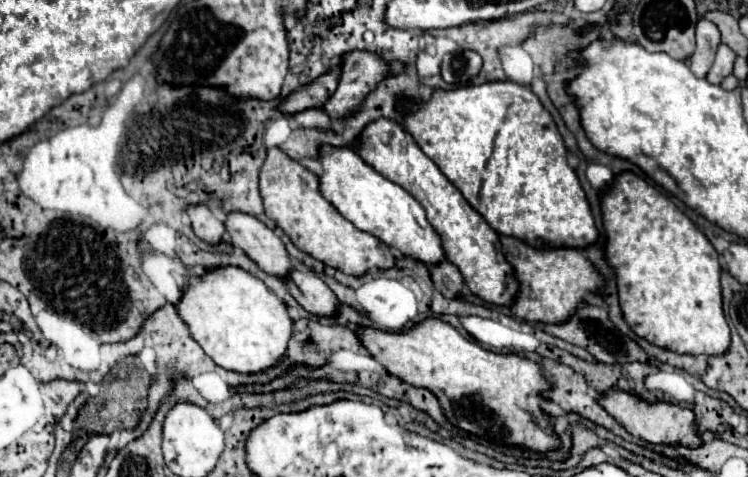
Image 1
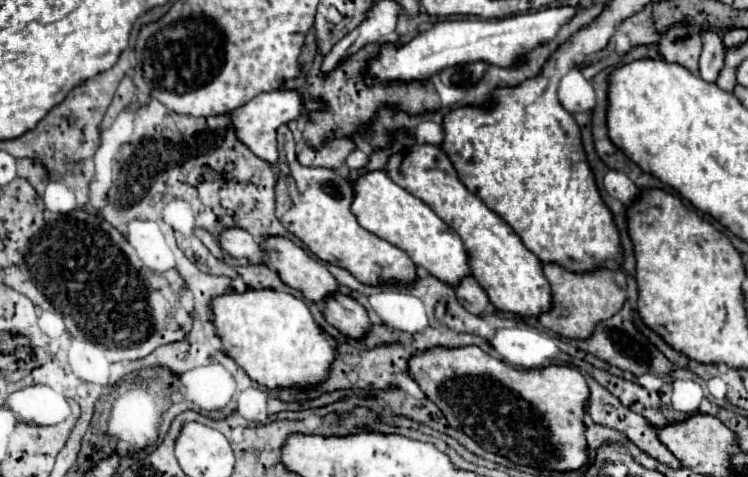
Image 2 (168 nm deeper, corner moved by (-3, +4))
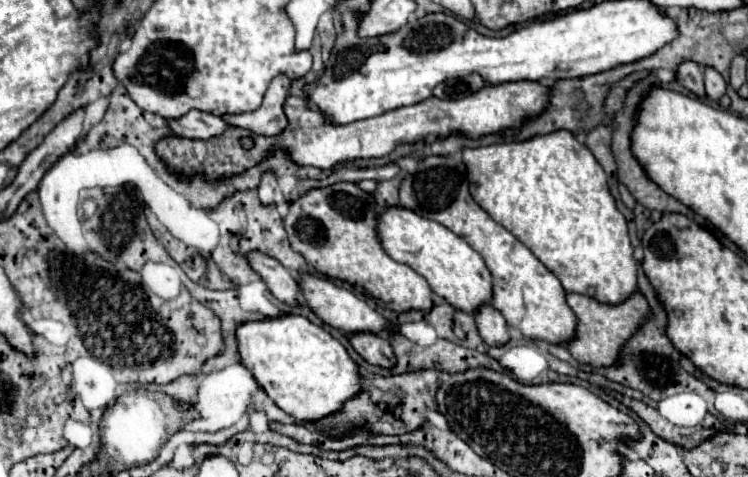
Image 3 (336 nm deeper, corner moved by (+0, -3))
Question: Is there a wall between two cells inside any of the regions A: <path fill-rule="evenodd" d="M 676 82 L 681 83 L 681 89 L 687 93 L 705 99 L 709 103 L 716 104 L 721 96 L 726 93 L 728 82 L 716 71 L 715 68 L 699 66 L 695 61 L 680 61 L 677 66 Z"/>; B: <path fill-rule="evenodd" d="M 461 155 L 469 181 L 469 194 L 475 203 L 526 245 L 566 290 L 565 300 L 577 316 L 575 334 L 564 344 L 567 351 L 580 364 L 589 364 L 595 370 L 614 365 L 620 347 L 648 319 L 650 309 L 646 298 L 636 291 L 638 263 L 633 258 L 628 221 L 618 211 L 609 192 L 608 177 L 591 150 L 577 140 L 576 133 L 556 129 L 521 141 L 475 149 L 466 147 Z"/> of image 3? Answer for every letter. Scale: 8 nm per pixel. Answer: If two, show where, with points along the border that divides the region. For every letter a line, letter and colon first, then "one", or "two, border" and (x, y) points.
A: two, border (702, 66), (703, 82), (705, 98)
B: two, border (636, 291), (631, 292), (622, 301), (615, 304), (601, 302), (581, 292), (566, 292)

